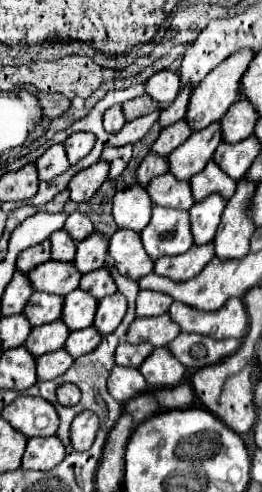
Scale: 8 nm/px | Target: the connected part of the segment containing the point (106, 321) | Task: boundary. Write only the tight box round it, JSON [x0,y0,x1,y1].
[94,292,126,336]

